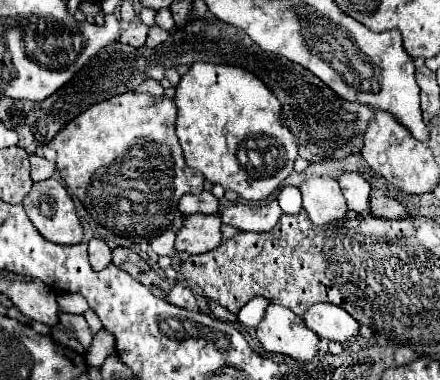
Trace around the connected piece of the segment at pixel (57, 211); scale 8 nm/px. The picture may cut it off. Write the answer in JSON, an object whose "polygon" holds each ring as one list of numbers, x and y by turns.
{"polygon":[[57,179,33,183,31,191,23,199,23,207,27,211,27,217,35,225,35,229,47,241,59,243,59,245,75,245,75,243,83,241,83,227,81,227,79,217,75,213,75,203,73,203,69,191]]}

